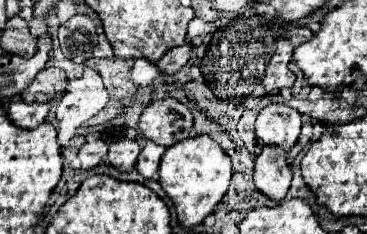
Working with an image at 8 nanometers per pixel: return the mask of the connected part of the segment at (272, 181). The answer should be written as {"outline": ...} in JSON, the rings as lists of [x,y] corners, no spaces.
{"outline":[[[263,147],[261,155],[255,159],[255,185],[257,189],[273,199],[273,201],[281,201],[289,187],[291,187],[291,167],[287,163],[285,151],[281,147]]]}

